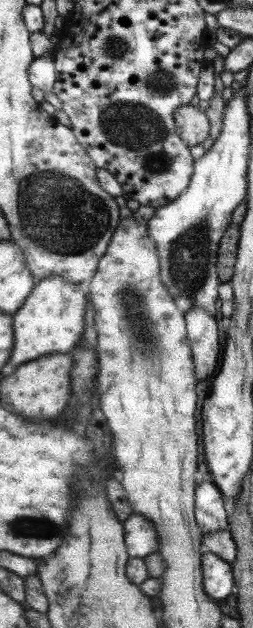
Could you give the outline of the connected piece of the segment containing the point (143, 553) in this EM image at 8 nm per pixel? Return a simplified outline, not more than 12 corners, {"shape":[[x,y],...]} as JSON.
{"shape":[[133,513],[124,522],[131,558],[158,551],[151,521]]}

